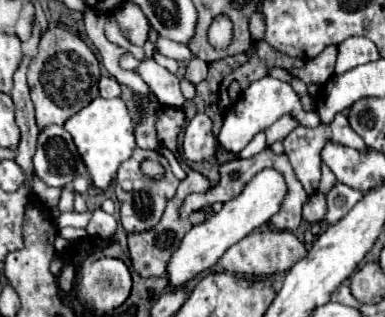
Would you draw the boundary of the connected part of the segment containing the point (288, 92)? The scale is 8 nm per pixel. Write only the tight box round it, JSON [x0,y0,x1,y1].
[218,76,320,154]

